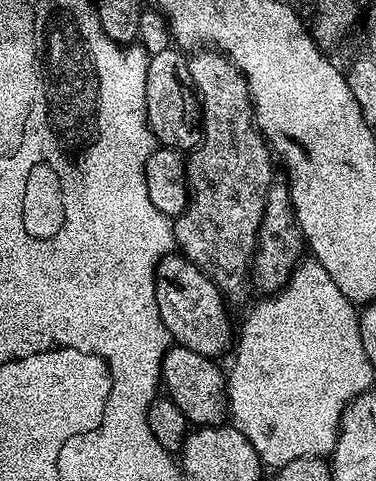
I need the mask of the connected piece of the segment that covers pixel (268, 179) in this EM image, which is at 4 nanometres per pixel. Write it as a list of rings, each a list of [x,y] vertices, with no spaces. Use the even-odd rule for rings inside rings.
[[[212,48],[192,55],[188,69],[202,109],[204,137],[186,160],[188,205],[174,220],[176,248],[202,269],[229,301],[244,300],[248,296],[244,287],[250,284],[252,257],[256,254],[256,236],[260,233],[268,189],[274,183],[274,153],[258,134],[249,86],[236,65]]]

